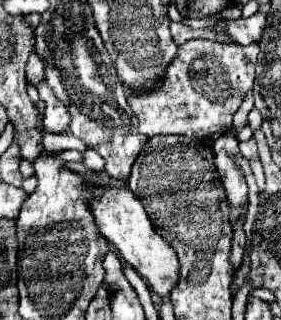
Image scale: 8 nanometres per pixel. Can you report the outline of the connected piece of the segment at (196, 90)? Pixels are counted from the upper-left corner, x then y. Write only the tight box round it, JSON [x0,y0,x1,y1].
[128,39,258,141]

